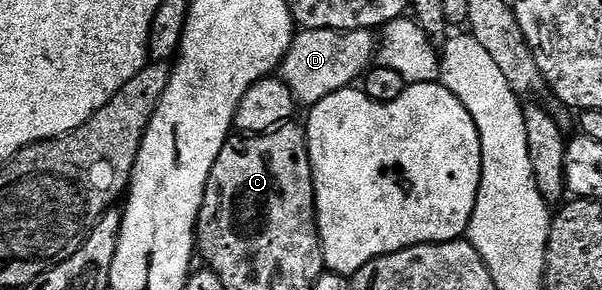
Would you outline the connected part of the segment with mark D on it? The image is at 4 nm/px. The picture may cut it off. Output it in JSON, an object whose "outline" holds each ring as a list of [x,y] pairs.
{"outline":[[[302,29],[280,62],[280,80],[299,106],[312,107],[336,91],[351,88],[375,57],[376,37],[369,29]]]}

